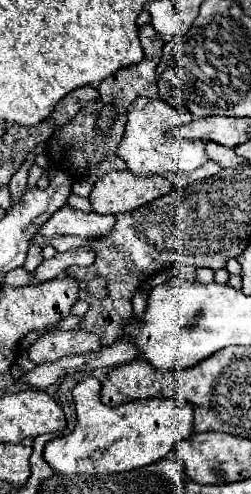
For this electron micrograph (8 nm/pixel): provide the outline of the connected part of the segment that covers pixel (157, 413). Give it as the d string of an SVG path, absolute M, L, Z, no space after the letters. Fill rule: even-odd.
M84 378L72 390L76 408L76 428L68 436L50 440L44 446L44 460L52 470L64 474L116 474L166 458L166 454L192 434L194 410L176 398L144 398L124 406L104 406L100 402L100 382ZM134 430L134 432L132 432Z

